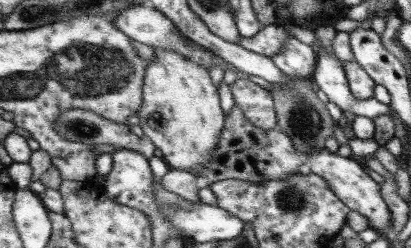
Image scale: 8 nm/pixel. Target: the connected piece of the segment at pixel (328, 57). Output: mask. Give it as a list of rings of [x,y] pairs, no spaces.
[[[320,26],[314,29],[319,45],[315,48],[316,61],[310,77],[316,87],[326,94],[328,101],[335,103],[347,116],[363,115],[374,119],[387,114],[389,105],[373,100],[356,99],[347,86],[347,79],[341,61],[334,55],[332,38],[336,32],[334,26]]]

